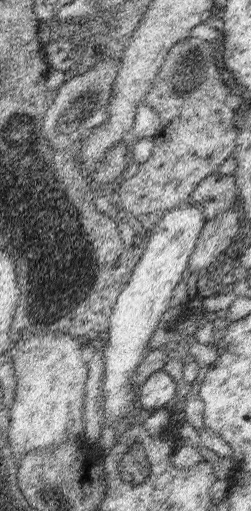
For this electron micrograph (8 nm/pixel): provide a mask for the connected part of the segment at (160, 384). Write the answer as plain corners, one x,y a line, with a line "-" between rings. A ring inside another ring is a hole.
160,371
153,374
138,395
138,401
146,409
155,409
168,407
174,404
178,398
178,383
168,371

